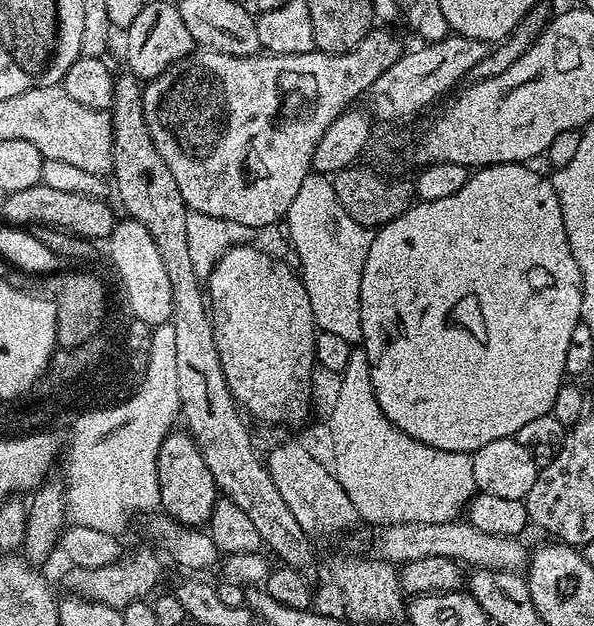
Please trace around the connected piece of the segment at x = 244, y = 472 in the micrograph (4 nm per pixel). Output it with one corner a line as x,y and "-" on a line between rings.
123,72
123,75
120,73
116,77
113,102
109,113
113,128
110,173
115,174
115,182
113,178
114,193
115,190
119,193
119,198
123,201
124,208
127,209
126,213
130,217
136,218
141,224
145,224
149,236
153,236
153,244
157,244
157,252
161,252
161,264
165,264
165,276
169,276
169,288
173,300
169,329
175,333
173,353
177,356
177,392
179,393
182,421
187,421
186,433
190,434
191,439
197,444
209,472
213,472
216,487
226,497
232,498
237,504
237,508
241,508
241,512
245,512
245,516
249,516
249,521
257,528
264,547
268,551
275,550
276,556
280,558
278,561
282,565
300,570
304,578
312,584
318,583
319,566
315,563
315,550
311,547
314,546
312,539
307,537
301,524
297,524
293,512
289,512
289,504
285,504
281,492
277,492
277,484
273,484
264,459
260,455
259,458
255,455
251,434
247,431
246,424
243,423
244,415
234,396
231,395
231,390
223,375
211,327
209,306
205,301
201,280
194,274
192,258
189,256
188,237
185,234
187,205
181,196
181,188
177,188
177,180
173,180
173,172
169,172
169,164
165,164
165,160
161,160
161,152
157,152
157,148
153,144
153,136
149,136
149,128
145,124
143,115
143,86
140,85
134,74

